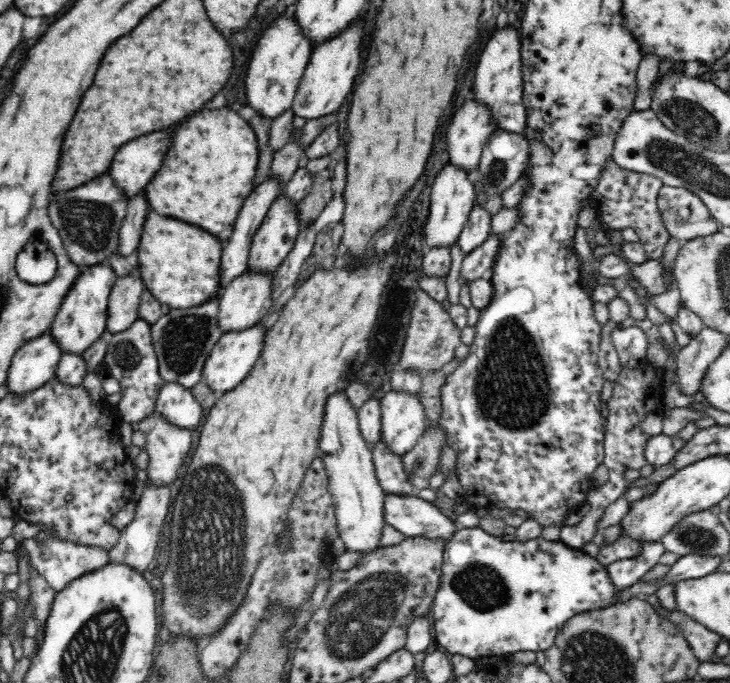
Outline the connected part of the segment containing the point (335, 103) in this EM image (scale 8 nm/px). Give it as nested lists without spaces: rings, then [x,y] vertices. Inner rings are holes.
[[[357,19],[344,29],[338,38],[332,38],[330,42],[313,50],[291,106],[296,117],[306,122],[318,120],[337,114],[340,107],[346,105],[344,99],[350,97],[362,64],[362,50],[360,50],[362,34],[364,34],[364,20]]]

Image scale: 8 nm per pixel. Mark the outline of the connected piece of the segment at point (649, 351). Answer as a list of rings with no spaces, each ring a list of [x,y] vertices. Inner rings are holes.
[[[631,316],[622,321],[618,325],[618,329],[627,329],[631,326],[637,325],[646,334],[646,354],[644,362],[651,364],[658,369],[663,369],[666,366],[668,358],[668,352],[662,342],[659,328],[652,324],[648,318],[644,321],[635,321]]]

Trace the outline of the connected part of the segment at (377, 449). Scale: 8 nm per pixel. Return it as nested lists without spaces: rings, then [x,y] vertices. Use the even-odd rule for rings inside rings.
[[[382,440],[378,441],[371,451],[375,476],[385,495],[413,496],[414,487],[410,483],[401,458],[388,451],[388,447],[382,443]]]

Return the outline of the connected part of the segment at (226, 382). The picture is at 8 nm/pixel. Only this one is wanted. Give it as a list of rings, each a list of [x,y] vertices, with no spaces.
[[[257,324],[240,332],[224,333],[218,339],[206,358],[202,371],[202,380],[210,387],[210,390],[222,396],[224,393],[233,391],[248,376],[262,352],[266,332],[261,324]]]

